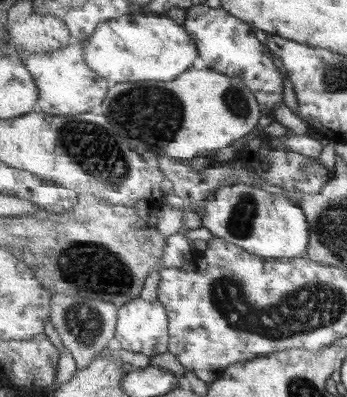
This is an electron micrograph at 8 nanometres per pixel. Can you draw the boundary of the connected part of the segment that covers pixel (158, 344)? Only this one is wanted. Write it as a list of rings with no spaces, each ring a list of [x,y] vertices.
[[[139,297],[118,309],[118,326],[115,340],[118,347],[154,356],[170,351],[170,316],[161,301],[149,302]]]

